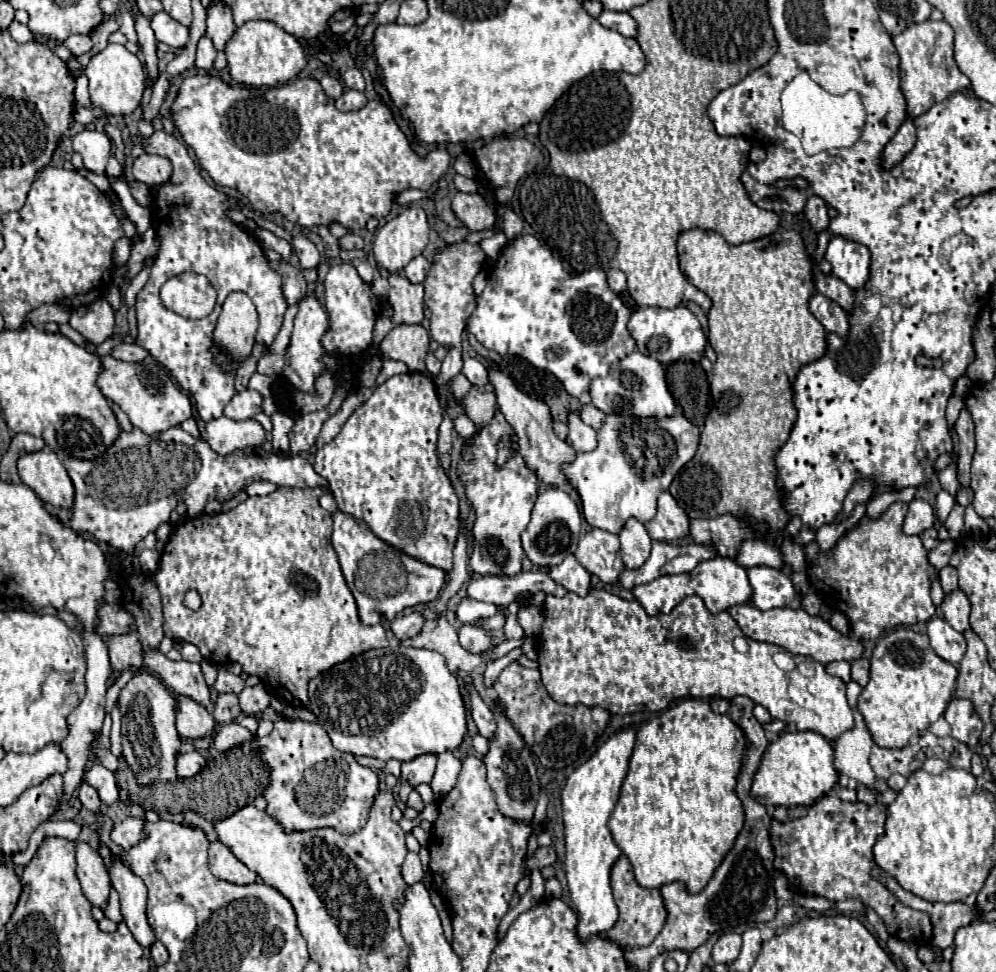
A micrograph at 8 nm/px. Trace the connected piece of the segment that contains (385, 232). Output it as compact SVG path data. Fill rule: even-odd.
M406 208L396 218L378 228L374 238L374 258L388 272L400 272L428 244L430 224L422 208Z

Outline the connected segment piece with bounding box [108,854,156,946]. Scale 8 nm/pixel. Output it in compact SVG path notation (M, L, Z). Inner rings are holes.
M110 854L108 876L112 880L112 886L120 894L122 916L124 916L124 922L128 924L132 936L142 946L150 946L156 938L146 920L146 898L148 896L146 896L144 882L136 874L132 874L132 870L116 854Z

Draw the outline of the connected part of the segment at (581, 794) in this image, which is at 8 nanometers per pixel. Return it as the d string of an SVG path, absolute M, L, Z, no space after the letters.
M636 728L616 732L586 764L576 768L574 774L568 776L566 788L562 790L562 820L566 842L564 870L570 898L578 914L576 934L584 942L592 936L602 936L618 922L618 906L612 898L610 888L610 870L622 852L614 844L606 822L618 802L622 780L626 778L628 760L634 748L634 734Z

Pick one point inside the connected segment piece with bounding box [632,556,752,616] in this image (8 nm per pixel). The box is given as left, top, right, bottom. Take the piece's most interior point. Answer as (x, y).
(722, 583)

